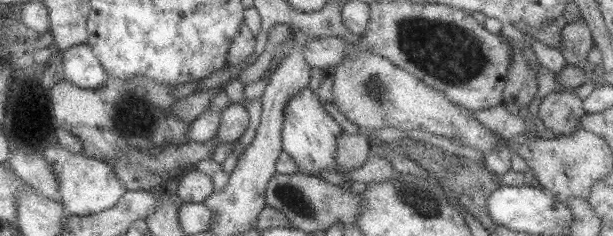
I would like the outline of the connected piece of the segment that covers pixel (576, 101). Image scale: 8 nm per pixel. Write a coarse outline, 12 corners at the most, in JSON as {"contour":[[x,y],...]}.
{"contour":[[568,90],[539,101],[537,117],[547,130],[572,133],[585,113]]}

